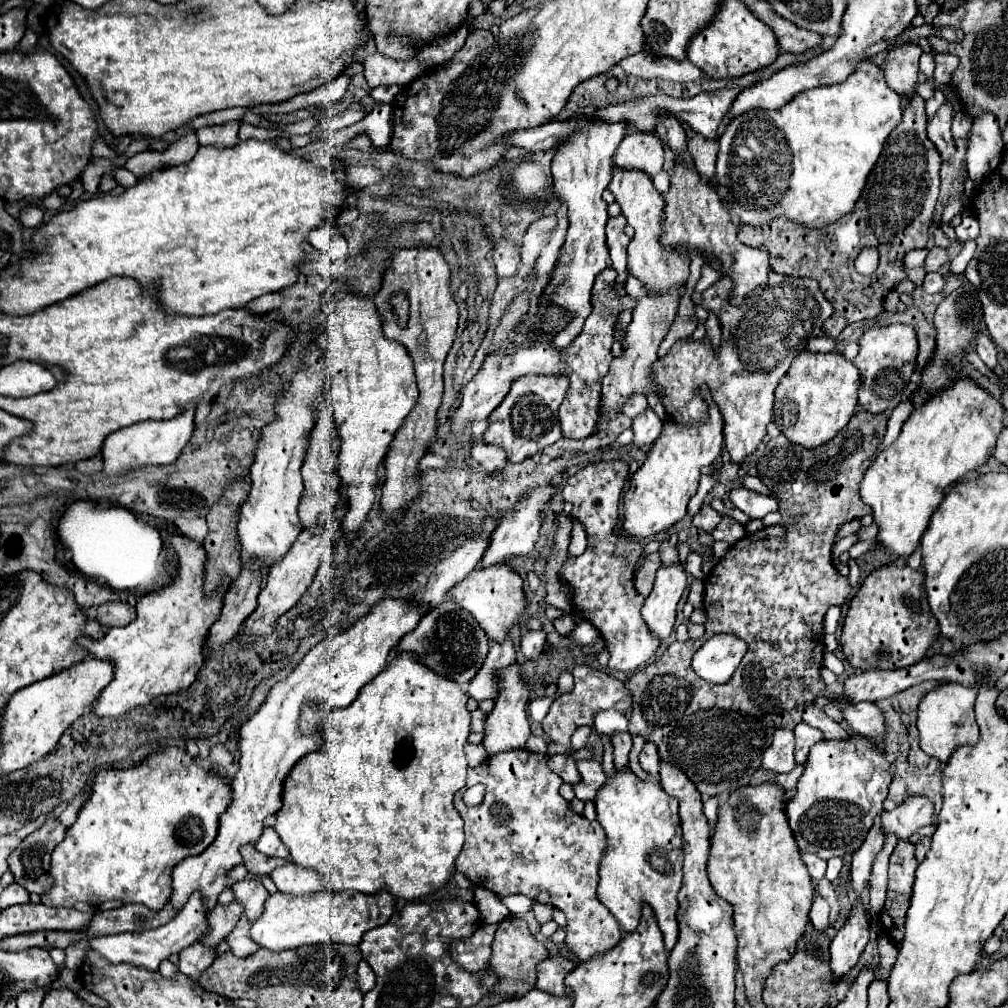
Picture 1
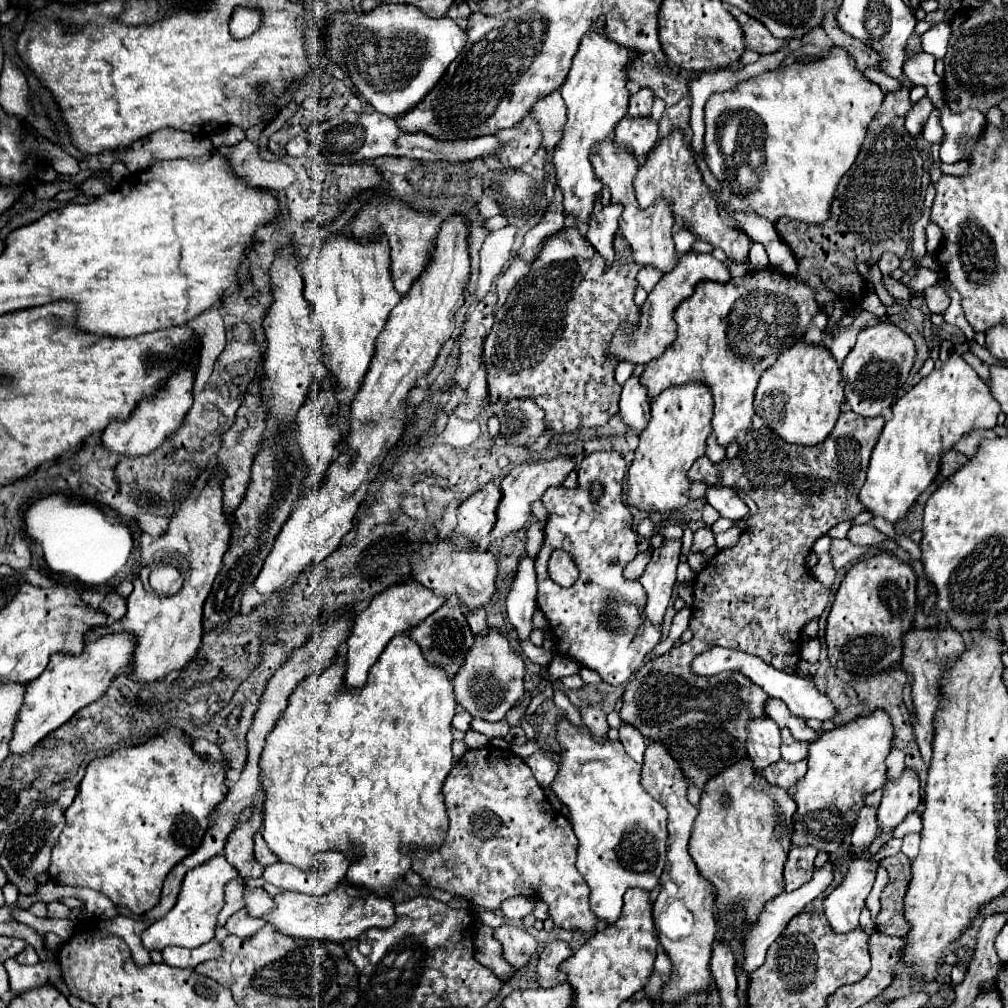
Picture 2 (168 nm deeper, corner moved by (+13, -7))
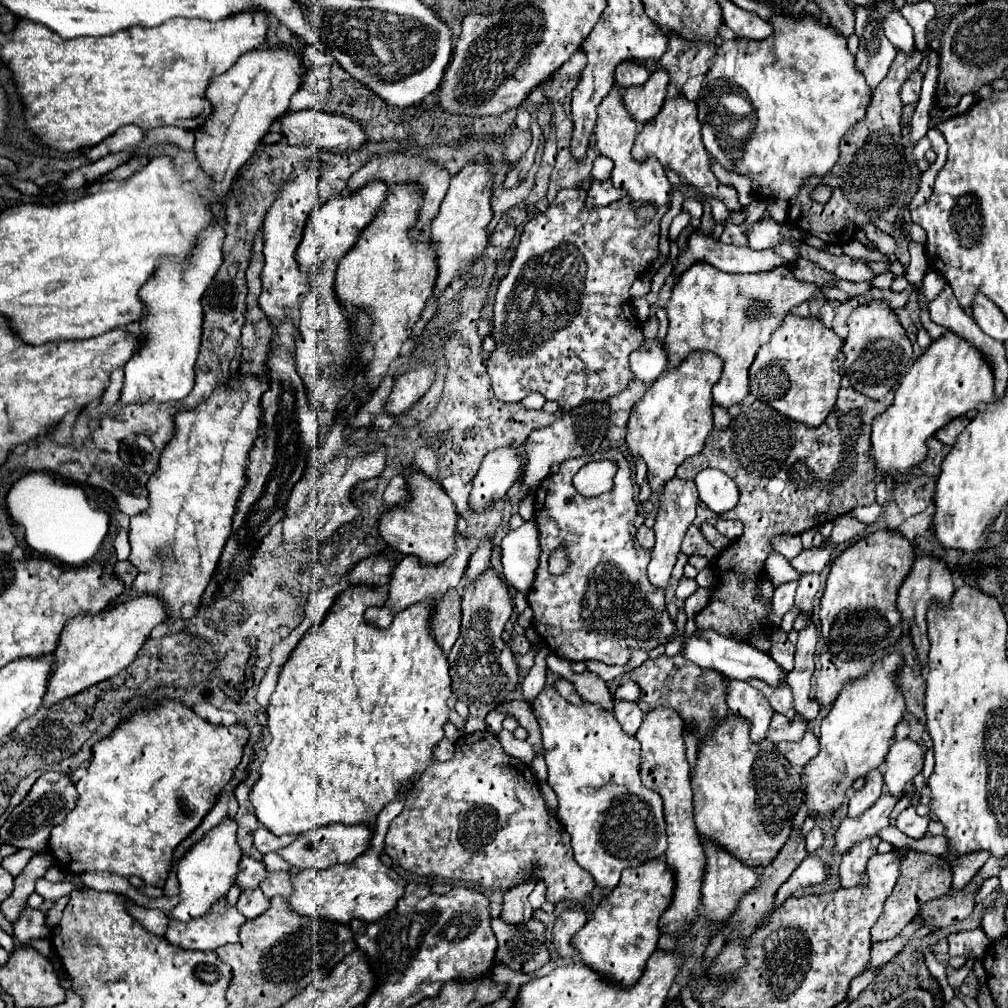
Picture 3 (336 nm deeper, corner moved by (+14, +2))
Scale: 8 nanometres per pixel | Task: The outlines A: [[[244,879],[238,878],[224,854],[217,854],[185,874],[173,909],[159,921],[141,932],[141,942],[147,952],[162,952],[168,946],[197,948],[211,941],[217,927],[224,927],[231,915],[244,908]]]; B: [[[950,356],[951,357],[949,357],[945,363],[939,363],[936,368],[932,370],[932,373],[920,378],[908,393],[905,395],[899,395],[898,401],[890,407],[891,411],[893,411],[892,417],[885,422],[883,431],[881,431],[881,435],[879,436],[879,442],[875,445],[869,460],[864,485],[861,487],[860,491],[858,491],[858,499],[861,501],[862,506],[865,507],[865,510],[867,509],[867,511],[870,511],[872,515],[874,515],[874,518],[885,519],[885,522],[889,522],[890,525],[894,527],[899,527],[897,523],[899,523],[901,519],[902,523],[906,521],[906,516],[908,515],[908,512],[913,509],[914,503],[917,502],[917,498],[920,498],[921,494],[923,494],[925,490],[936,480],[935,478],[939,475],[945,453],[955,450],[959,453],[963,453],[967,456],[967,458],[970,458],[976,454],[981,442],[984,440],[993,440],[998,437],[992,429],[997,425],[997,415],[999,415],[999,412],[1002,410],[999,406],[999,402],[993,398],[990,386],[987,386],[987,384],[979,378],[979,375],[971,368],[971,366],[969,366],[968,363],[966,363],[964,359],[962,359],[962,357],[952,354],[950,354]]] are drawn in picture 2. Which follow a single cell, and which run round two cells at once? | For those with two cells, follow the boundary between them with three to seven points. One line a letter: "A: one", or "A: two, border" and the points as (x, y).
A: two, border (237, 878), (233, 878), (223, 888), (223, 903), (217, 915), (216, 927)
B: two, border (991, 430), (974, 429), (967, 433), (953, 449)

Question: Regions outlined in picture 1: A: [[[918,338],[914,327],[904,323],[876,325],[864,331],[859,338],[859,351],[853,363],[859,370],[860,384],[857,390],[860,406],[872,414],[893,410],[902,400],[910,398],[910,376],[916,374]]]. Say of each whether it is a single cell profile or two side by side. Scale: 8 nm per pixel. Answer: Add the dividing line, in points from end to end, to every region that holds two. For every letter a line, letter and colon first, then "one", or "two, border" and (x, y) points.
A: one

